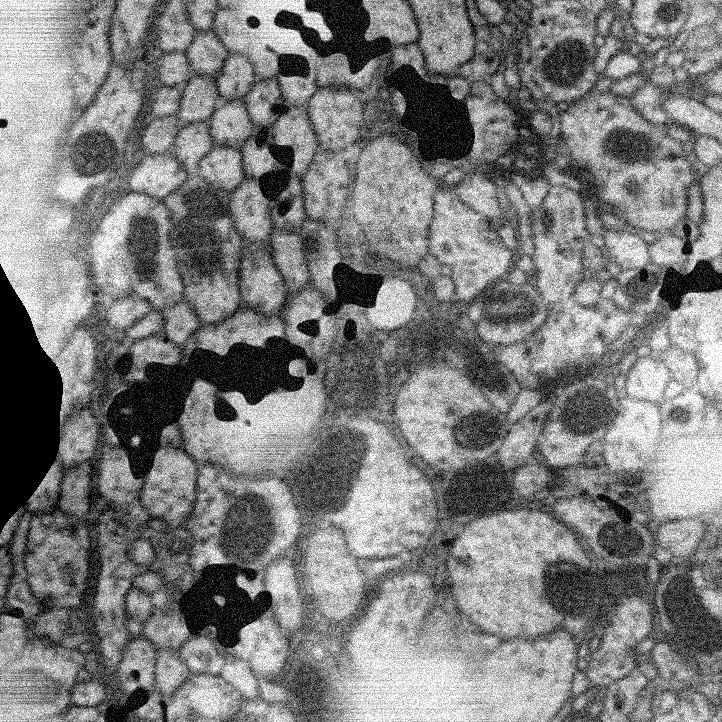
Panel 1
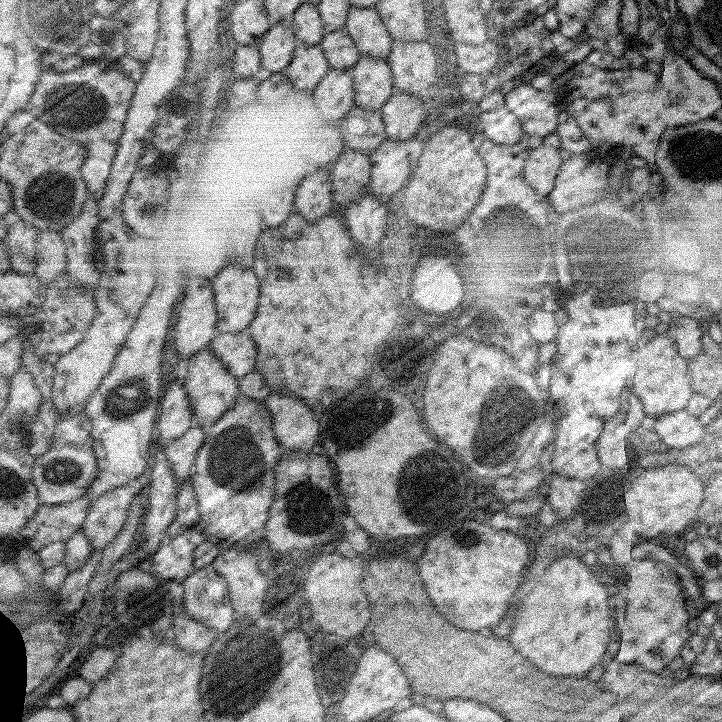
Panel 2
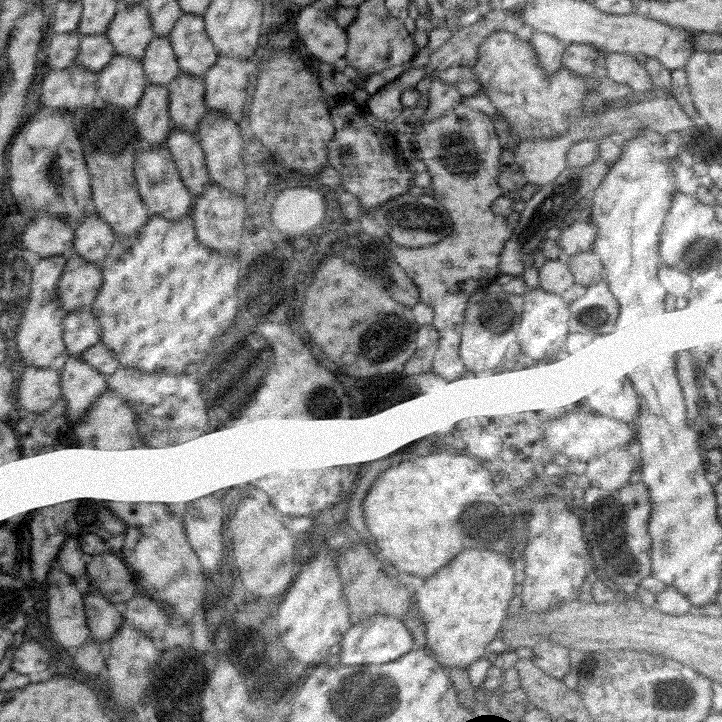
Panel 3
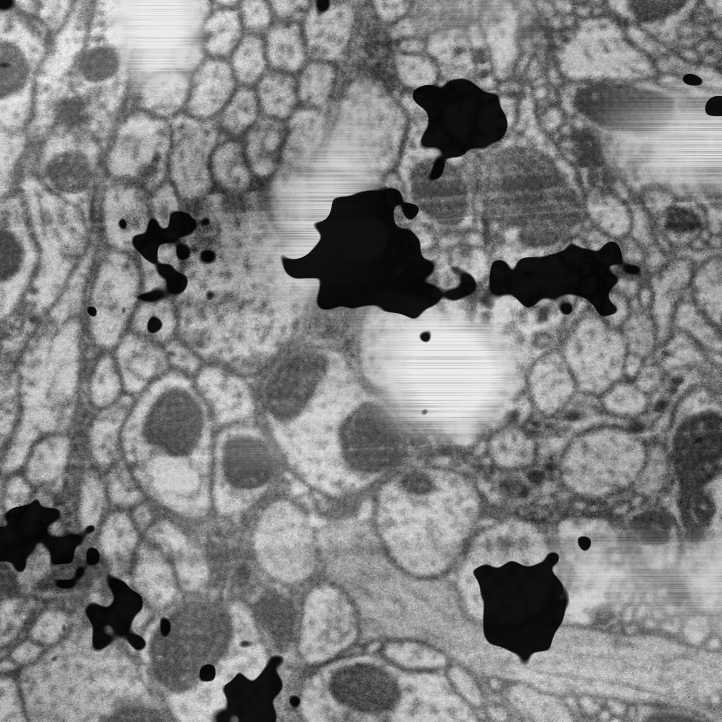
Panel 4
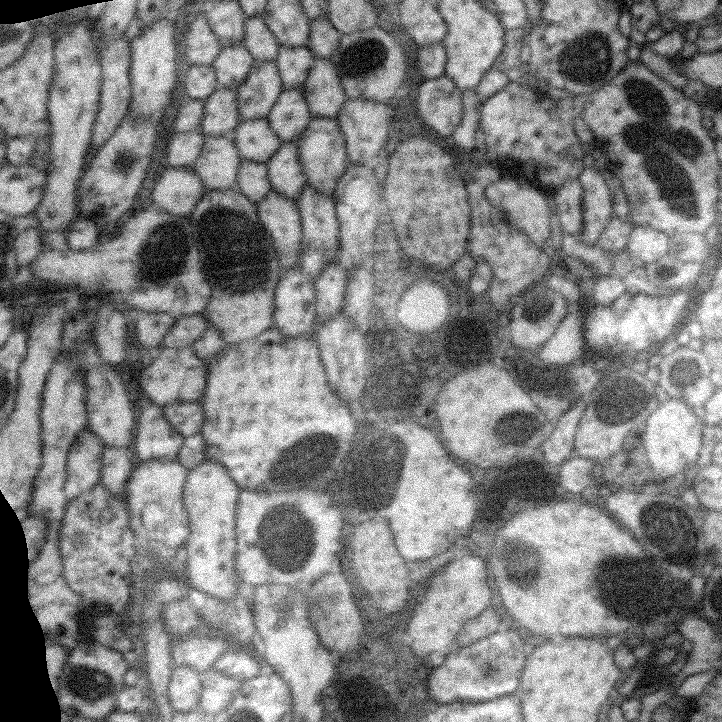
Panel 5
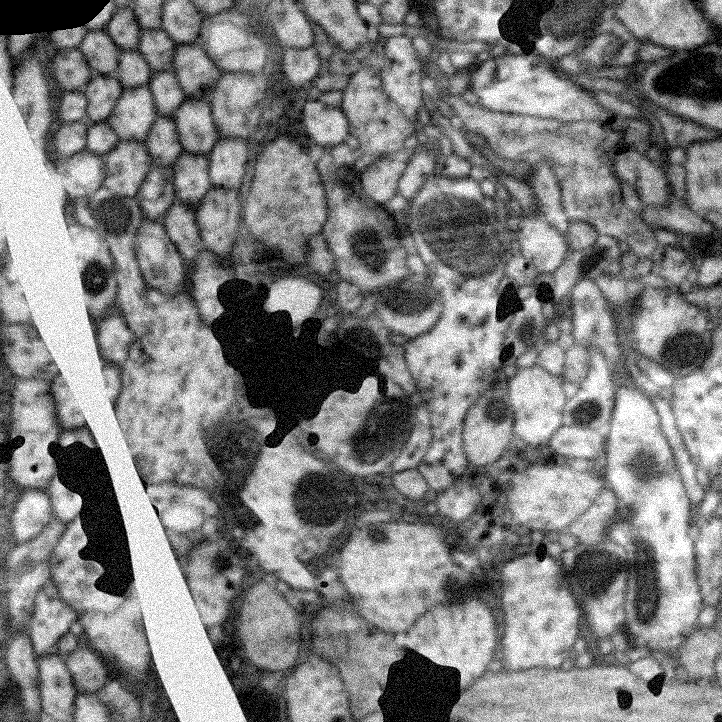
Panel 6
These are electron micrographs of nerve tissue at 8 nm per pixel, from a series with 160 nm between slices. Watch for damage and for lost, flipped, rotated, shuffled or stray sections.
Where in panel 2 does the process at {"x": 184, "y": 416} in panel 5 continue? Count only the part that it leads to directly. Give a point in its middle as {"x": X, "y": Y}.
{"x": 237, "y": 352}

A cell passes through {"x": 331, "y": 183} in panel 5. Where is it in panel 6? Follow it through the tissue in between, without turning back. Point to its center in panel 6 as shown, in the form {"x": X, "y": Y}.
{"x": 197, "y": 132}

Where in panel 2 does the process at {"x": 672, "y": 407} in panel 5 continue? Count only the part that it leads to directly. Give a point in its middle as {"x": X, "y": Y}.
{"x": 660, "y": 376}

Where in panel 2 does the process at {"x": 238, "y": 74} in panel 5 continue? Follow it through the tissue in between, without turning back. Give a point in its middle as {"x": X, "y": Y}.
{"x": 282, "y": 3}

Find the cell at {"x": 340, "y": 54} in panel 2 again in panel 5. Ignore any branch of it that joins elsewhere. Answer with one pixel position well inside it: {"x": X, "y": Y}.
{"x": 291, "y": 118}

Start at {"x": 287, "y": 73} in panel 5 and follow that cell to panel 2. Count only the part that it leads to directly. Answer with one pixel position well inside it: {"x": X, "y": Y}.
{"x": 334, "y": 8}

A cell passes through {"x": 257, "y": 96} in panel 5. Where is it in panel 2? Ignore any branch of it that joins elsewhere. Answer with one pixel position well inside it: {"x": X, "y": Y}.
{"x": 308, "y": 23}

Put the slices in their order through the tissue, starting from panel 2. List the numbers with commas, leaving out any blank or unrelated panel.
2, 4, 6, 3, 1, 5

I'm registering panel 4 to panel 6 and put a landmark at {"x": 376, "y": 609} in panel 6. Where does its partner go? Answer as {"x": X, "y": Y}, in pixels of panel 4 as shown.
{"x": 422, "y": 559}

